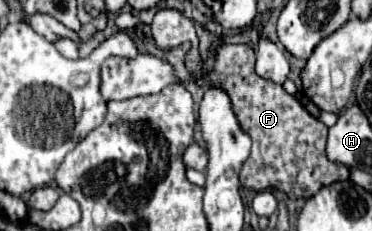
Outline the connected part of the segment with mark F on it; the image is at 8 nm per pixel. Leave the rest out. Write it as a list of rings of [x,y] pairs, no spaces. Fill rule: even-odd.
[[[220,43],[214,51],[212,69],[204,77],[200,75],[196,83],[226,91],[242,131],[252,139],[252,153],[240,171],[240,183],[246,189],[266,191],[270,187],[286,193],[290,199],[310,199],[320,187],[350,177],[348,167],[336,165],[326,157],[324,147],[328,127],[312,117],[294,95],[284,91],[282,85],[254,73],[254,51],[248,45]]]

